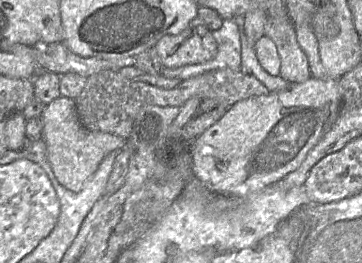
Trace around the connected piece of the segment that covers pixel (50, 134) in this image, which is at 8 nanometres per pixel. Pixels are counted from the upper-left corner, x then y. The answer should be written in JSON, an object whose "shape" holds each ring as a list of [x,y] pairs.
{"shape":[[[59,96],[47,104],[39,119],[41,119],[43,123],[42,140],[45,142],[48,161],[53,173],[63,187],[74,193],[82,190],[88,179],[96,172],[100,163],[107,155],[114,150],[121,151],[125,148],[127,143],[126,139],[117,135],[90,131],[85,128],[79,120],[75,101],[63,96]]]}

